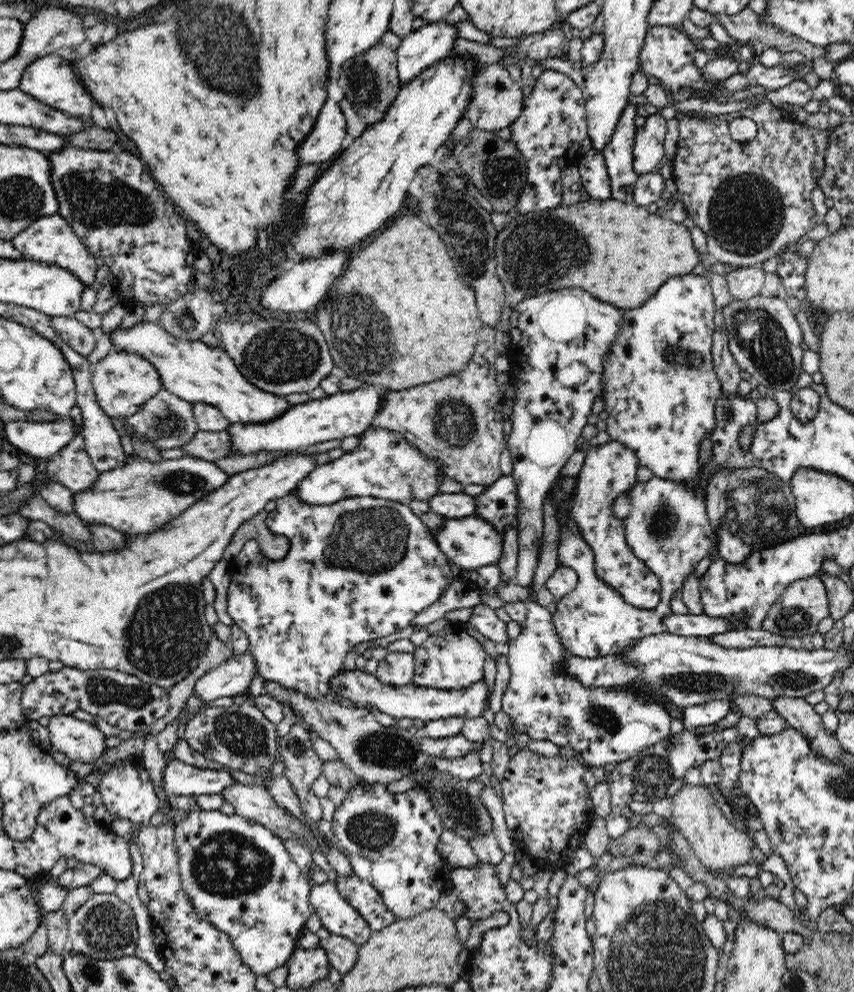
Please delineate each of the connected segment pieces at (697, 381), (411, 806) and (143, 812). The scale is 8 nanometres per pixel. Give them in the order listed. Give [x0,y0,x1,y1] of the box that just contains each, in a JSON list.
[[600,273,722,483],[331,782,449,920],[96,759,160,826]]

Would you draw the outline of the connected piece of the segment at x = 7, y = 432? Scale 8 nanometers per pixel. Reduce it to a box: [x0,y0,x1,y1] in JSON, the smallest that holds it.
[1,416,76,459]

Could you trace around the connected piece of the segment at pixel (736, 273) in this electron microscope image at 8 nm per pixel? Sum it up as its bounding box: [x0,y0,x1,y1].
[725,266,765,300]

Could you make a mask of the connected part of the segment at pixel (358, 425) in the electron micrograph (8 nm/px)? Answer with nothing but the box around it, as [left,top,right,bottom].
[226,385,388,455]

